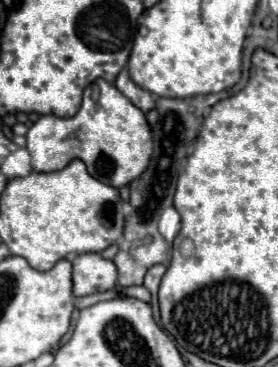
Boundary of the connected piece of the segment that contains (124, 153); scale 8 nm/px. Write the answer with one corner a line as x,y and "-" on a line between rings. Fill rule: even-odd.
96,79
92,85
88,85
84,89
82,107
74,117
60,119
56,115
42,115
30,127
26,141
28,141
26,147
32,157
34,171
60,171
70,161
80,159
80,161
84,161
84,165
92,177
96,177
98,181
112,185
116,189
130,185
136,177
140,177
140,173
146,171
150,157
152,157
152,129
150,129
144,113
130,99
126,99
112,83
108,83
104,79

